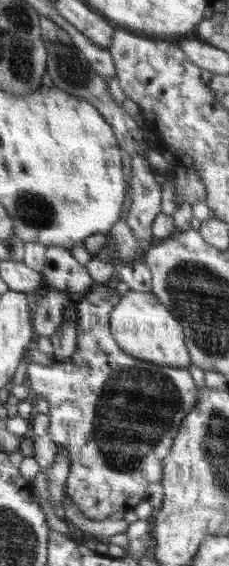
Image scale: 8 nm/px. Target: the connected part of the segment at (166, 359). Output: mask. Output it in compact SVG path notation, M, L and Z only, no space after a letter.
M127 291L110 312L110 333L132 357L176 368L188 368L191 363L182 326L151 292Z

